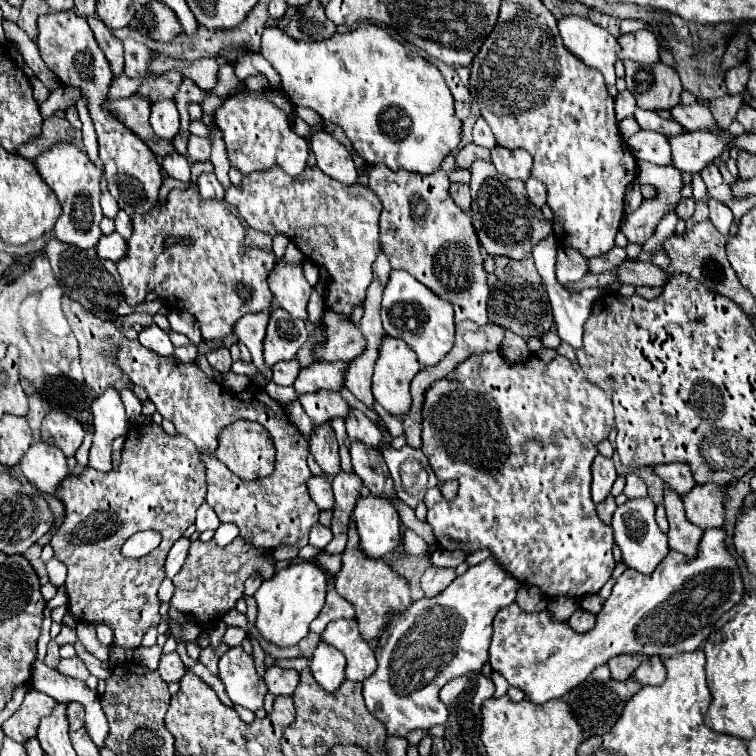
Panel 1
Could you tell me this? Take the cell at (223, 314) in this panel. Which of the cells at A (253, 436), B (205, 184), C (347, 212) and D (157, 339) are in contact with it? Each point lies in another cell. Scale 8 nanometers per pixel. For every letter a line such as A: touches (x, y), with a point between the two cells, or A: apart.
A: apart
B: touches (205, 199)
C: touches (243, 219)
D: apart

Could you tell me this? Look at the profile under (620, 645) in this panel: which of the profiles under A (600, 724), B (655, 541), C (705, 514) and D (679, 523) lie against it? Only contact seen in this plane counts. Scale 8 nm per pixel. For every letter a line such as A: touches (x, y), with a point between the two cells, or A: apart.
A: touches (576, 686)
B: touches (654, 568)
C: touches (712, 527)
D: touches (689, 555)

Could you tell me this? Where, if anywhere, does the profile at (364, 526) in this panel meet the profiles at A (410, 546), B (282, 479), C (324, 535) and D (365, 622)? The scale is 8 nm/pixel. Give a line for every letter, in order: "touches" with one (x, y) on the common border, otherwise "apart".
A: touches (401, 539)
B: apart
C: apart
D: touches (360, 543)

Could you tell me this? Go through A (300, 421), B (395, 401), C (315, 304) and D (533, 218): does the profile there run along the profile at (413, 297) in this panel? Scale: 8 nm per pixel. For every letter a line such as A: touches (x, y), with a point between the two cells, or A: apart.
A: apart
B: touches (407, 346)
C: apart
D: apart

